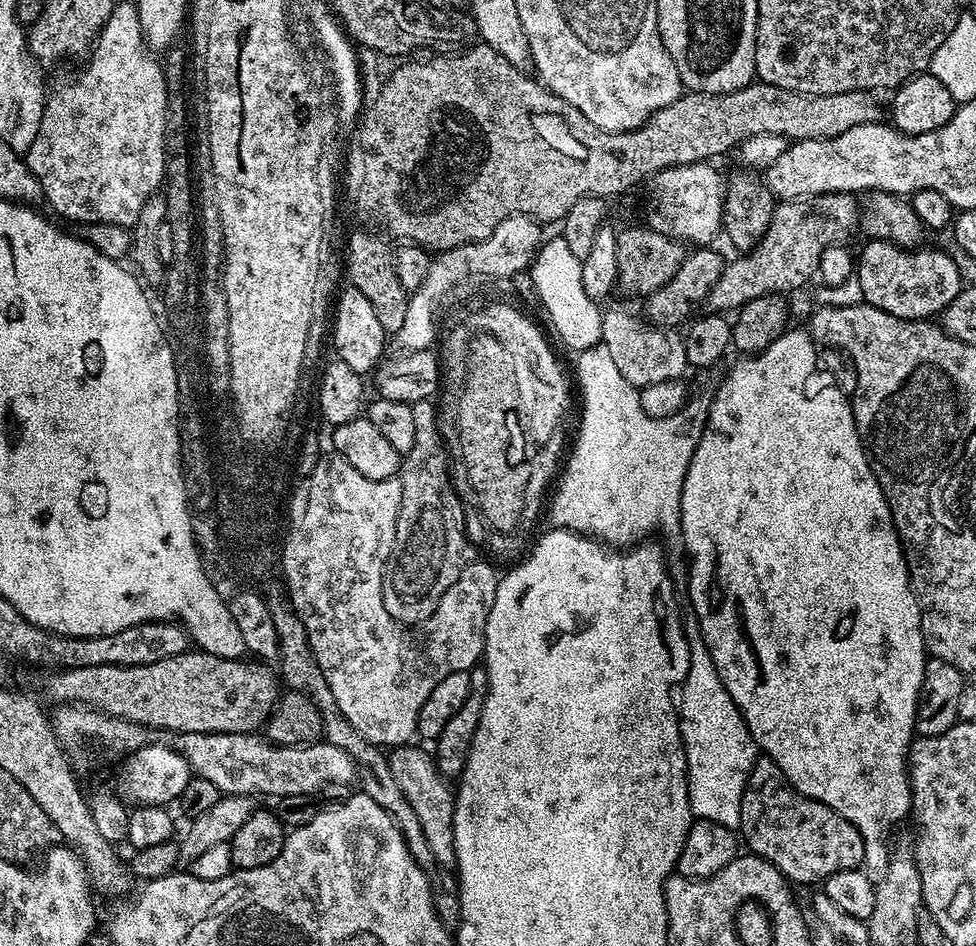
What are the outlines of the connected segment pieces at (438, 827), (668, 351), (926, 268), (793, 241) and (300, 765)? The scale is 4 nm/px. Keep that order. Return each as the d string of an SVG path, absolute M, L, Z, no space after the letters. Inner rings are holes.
M400 748L390 763L398 778L398 786L402 786L402 794L410 802L414 814L418 814L418 822L422 822L422 830L426 834L426 843L430 846L434 858L441 866L452 870L456 867L456 847L454 846L454 810L456 809L456 793L453 785L436 769L436 761L431 755L419 752L416 748Z
M628 308L607 309L603 313L601 338L606 350L614 357L622 378L637 390L654 386L654 382L683 381L684 372L689 371L683 335L676 330L656 328L643 315L635 316Z
M891 240L867 241L869 244L858 252L855 261L854 275L861 282L863 303L874 306L886 314L894 314L894 318L903 320L928 320L934 318L934 306L940 313L944 307L938 306L938 284L942 284L942 276L934 270L934 262L958 262L955 255L941 250L939 254L918 254L908 246L893 244ZM924 256L934 256L934 262L922 260Z
M828 192L825 196L809 196L802 200L786 200L777 203L770 226L766 234L762 234L762 242L758 242L758 246L754 246L752 252L737 255L735 257L737 260L729 259L725 263L718 282L714 282L714 288L708 295L707 311L712 314L728 314L733 310L739 310L752 299L789 294L788 292L794 291L795 288L810 283L819 270L822 252L832 244L847 241L847 236L861 223L862 208L861 205L860 208L856 205L856 200L857 197L850 192Z
M181 732L175 740L174 747L189 769L230 796L251 797L256 792L269 792L273 798L302 796L328 784L351 785L358 776L346 750L327 742L274 744L263 735L246 732Z

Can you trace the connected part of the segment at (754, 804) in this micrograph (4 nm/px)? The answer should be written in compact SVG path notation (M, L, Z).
M761 755L754 762L748 785L742 798L742 814L740 815L739 835L748 843L747 851L770 861L783 876L793 885L816 884L828 880L830 874L838 874L838 870L859 868L864 862L864 839L858 829L842 814L838 814L830 806L802 794L778 770L778 766L770 757Z

